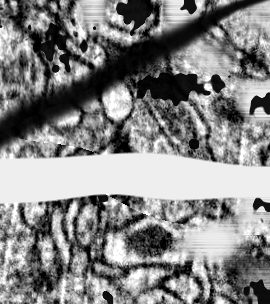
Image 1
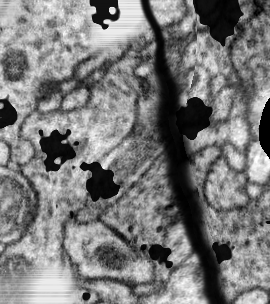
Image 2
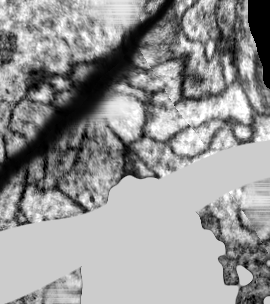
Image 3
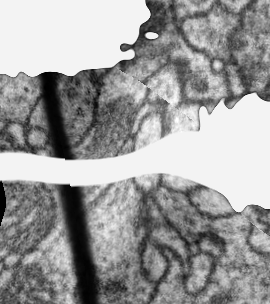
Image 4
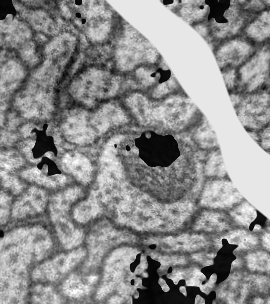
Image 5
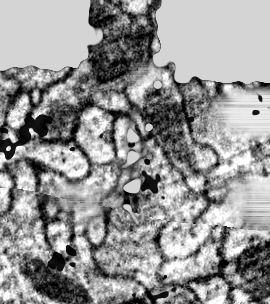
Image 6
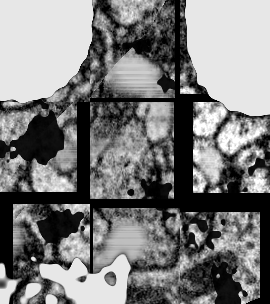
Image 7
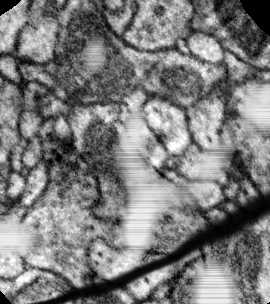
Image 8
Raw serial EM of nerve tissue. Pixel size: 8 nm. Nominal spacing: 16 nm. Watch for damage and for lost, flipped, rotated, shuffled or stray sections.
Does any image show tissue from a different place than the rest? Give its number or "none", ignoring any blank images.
5

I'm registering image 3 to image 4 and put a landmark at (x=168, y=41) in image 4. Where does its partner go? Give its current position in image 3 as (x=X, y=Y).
(x=170, y=40)

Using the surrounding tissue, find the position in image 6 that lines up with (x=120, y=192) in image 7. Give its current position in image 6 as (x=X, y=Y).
(x=165, y=212)

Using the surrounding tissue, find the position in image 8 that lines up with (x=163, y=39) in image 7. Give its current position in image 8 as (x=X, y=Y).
(x=94, y=77)

